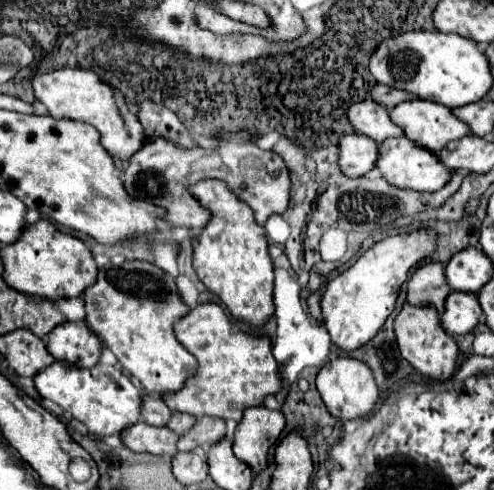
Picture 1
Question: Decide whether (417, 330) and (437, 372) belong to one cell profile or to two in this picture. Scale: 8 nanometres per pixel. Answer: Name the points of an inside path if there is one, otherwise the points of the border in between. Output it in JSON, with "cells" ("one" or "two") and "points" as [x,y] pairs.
{"cells":"one","points":[[420,351],[434,355]]}

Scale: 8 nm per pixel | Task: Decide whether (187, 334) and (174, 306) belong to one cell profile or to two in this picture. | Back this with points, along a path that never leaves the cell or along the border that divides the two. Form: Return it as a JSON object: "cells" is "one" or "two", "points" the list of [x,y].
{"cells":"two","points":[[191,309],[189,314],[185,315],[174,326],[174,332],[175,337],[183,344],[183,347],[191,355],[194,355],[197,360]]}

